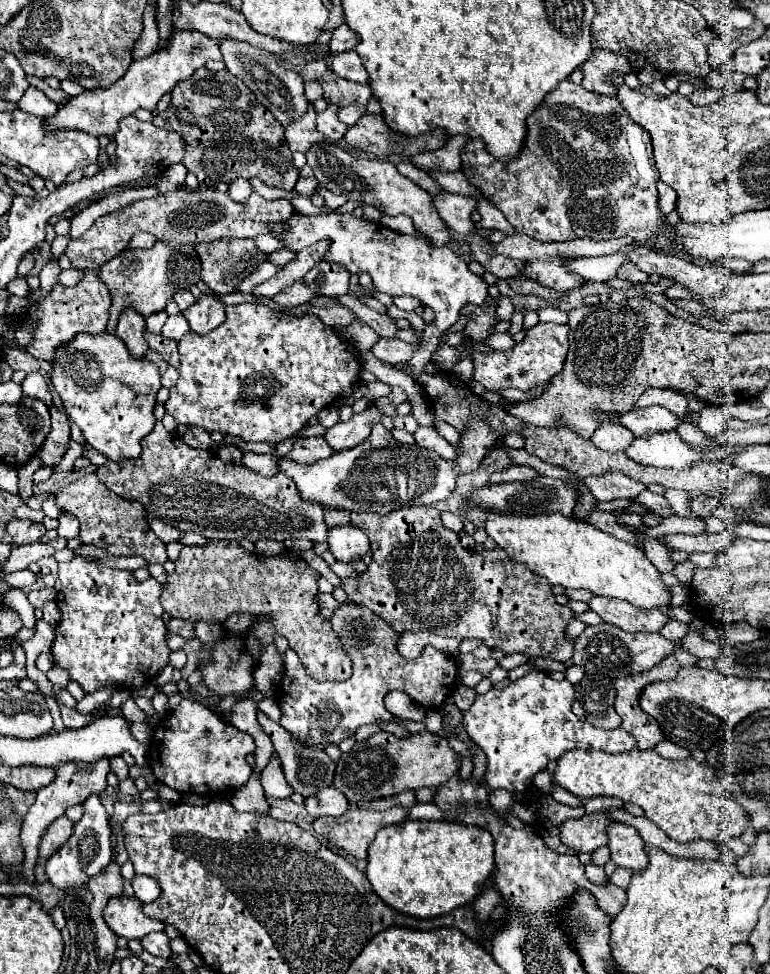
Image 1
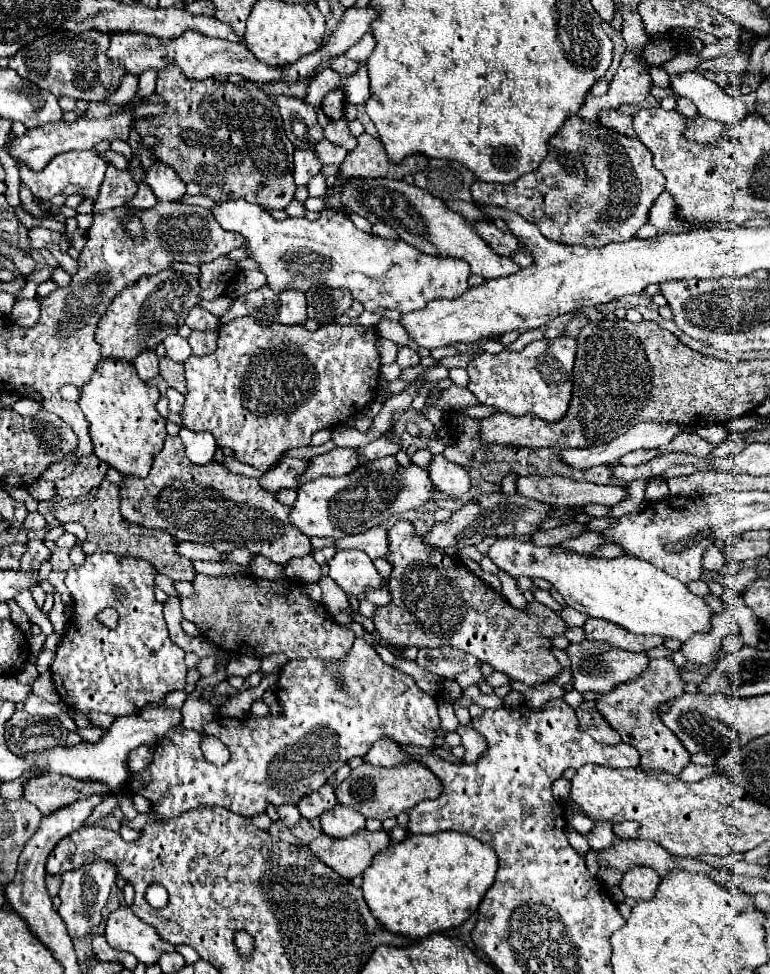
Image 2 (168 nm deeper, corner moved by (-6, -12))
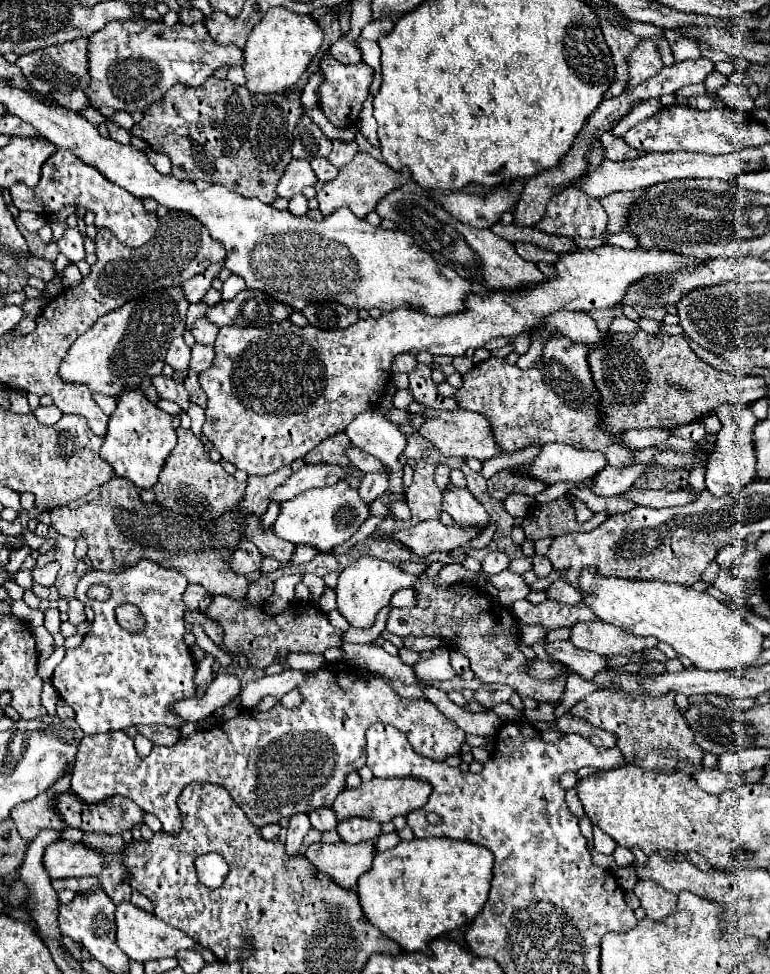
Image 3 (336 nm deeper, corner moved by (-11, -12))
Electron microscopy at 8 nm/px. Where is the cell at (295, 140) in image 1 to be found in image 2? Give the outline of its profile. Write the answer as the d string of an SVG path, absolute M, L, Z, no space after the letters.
M298 149L294 153L294 183L300 187L300 185L308 185L308 181L318 175L322 169L322 165L318 163L318 159L314 157L314 151L302 151Z

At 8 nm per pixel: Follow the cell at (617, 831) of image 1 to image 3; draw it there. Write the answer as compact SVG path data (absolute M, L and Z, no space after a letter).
M653 879L637 881L637 885L633 887L633 893L639 897L641 907L645 909L649 919L663 919L663 917L667 917L673 911L675 901L677 901L675 893L669 893L667 889L663 889Z

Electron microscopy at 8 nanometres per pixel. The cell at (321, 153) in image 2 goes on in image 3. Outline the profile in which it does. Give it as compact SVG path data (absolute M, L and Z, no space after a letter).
M325 157L311 159L311 167L315 169L315 175L319 177L319 181L331 181L339 173L339 169Z

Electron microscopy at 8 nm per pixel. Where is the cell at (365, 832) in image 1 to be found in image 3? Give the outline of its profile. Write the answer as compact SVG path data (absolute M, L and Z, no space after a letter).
M343 841L331 845L313 843L305 857L341 887L357 889L357 879L373 867L375 841L363 841L357 845L347 845Z

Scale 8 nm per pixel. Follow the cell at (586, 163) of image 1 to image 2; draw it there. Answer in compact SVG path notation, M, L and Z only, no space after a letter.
M578 115L550 139L542 167L514 183L472 183L472 197L482 205L496 205L534 223L546 239L566 245L602 247L612 241L628 241L648 221L648 211L664 191L666 179L652 165L652 153L626 135L586 125Z

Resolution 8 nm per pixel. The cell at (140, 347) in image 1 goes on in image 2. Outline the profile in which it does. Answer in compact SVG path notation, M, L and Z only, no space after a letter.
M144 351L142 355L138 355L134 359L134 367L140 375L142 381L150 381L154 377L160 377L160 369L158 369L158 357L154 355L154 351Z

